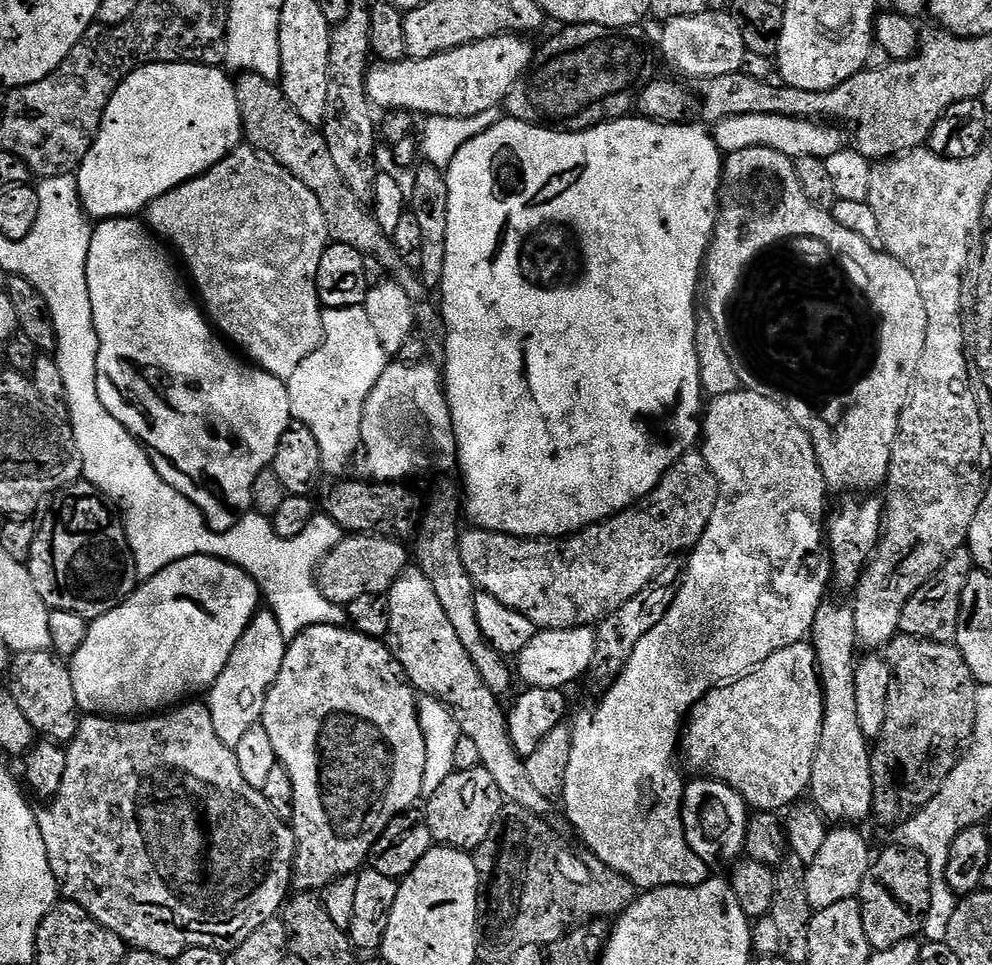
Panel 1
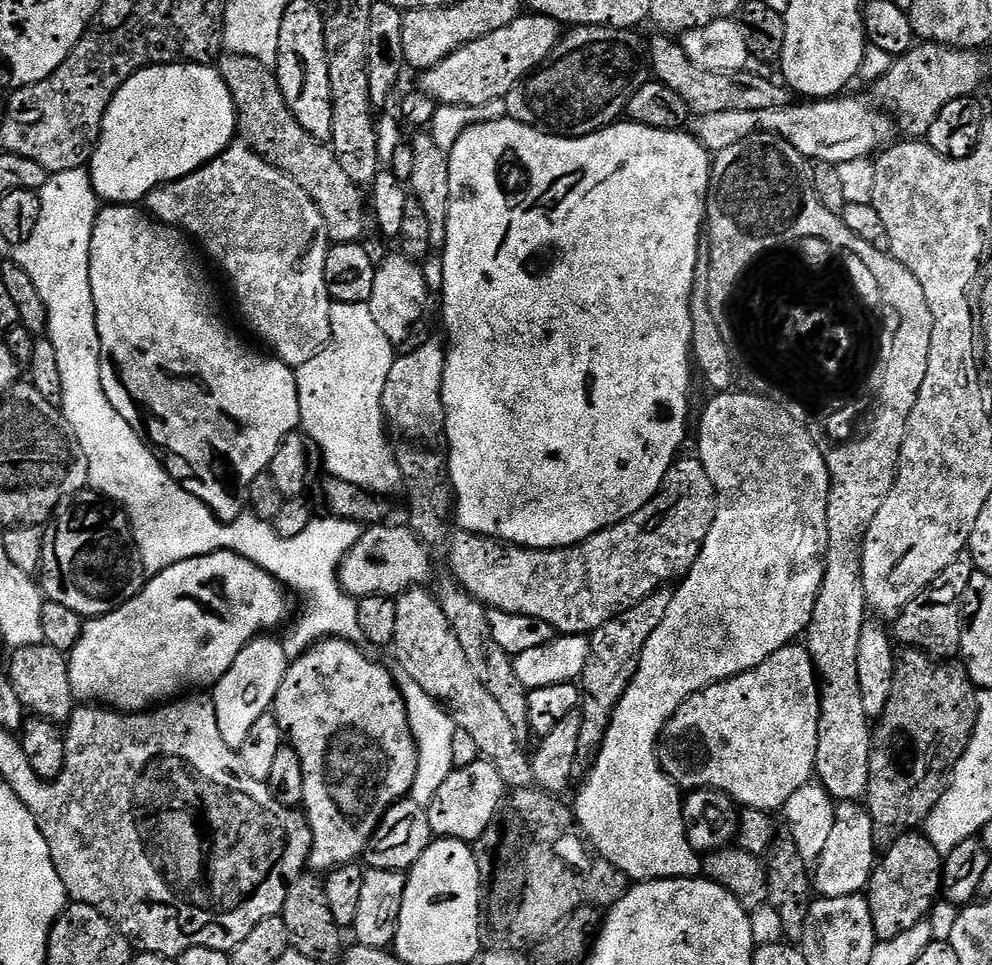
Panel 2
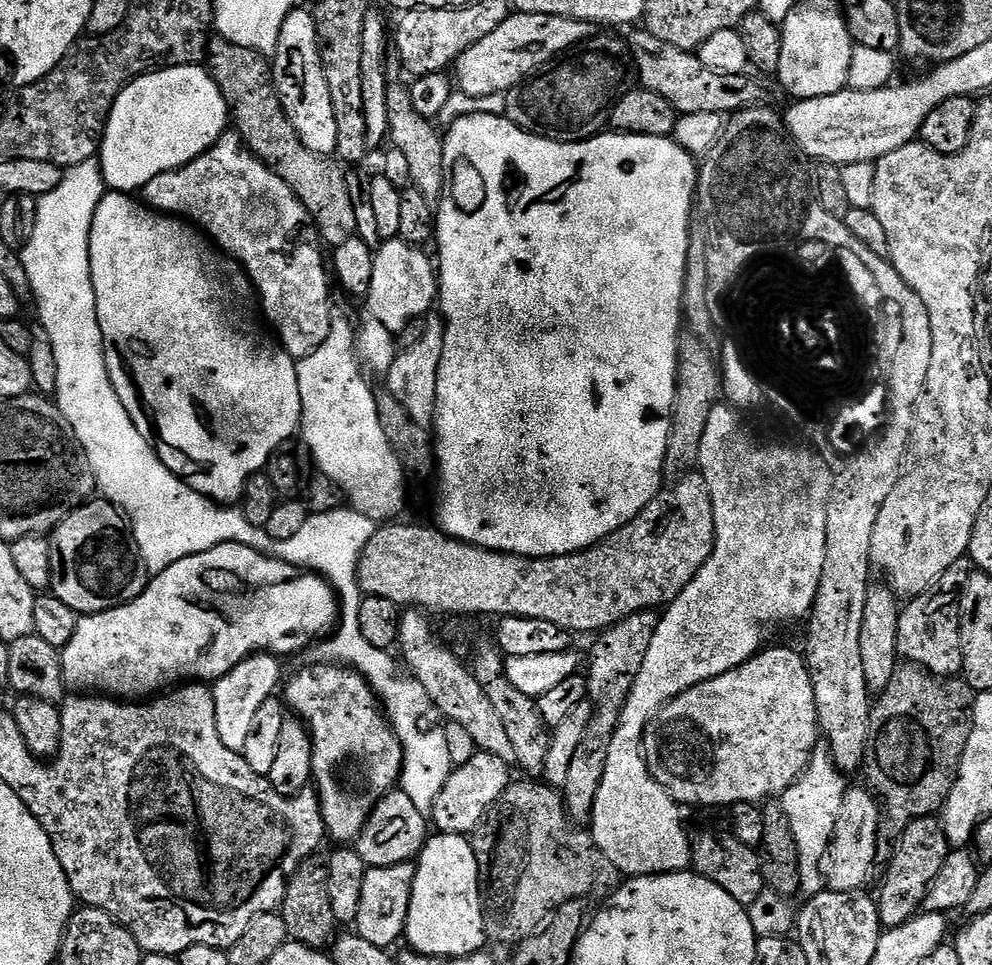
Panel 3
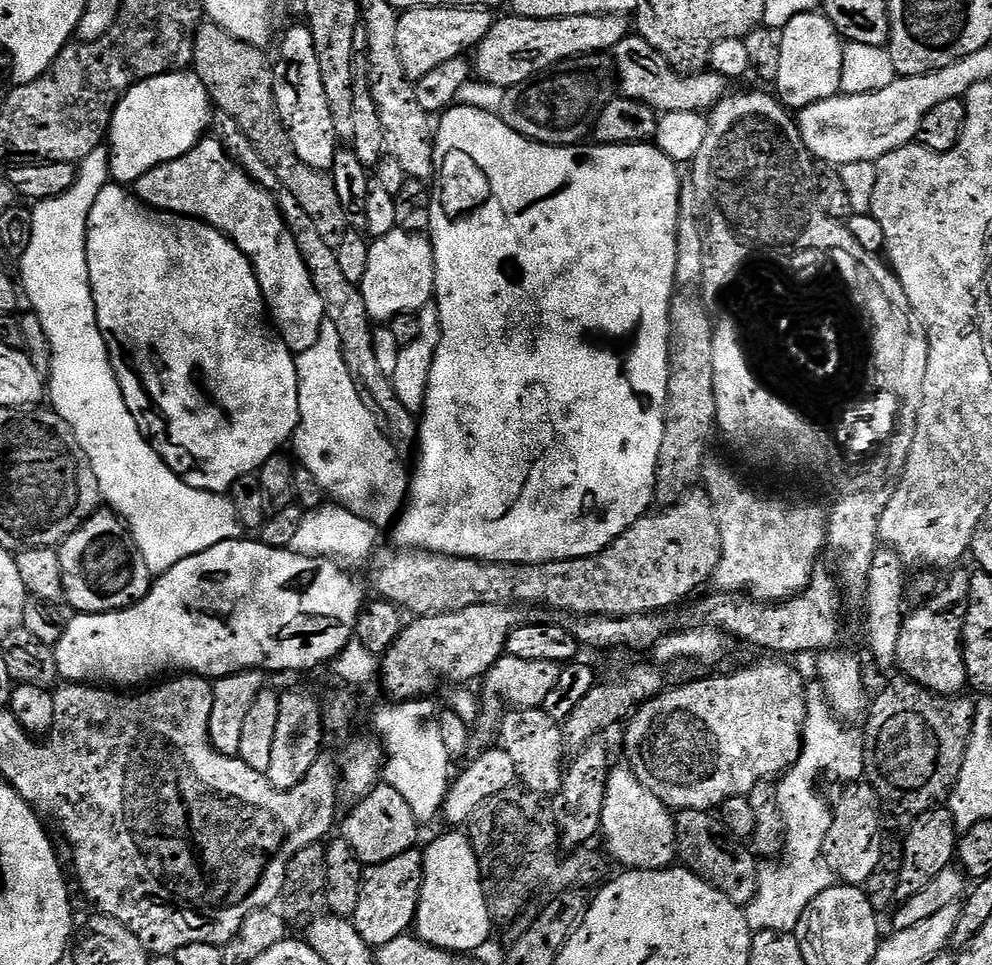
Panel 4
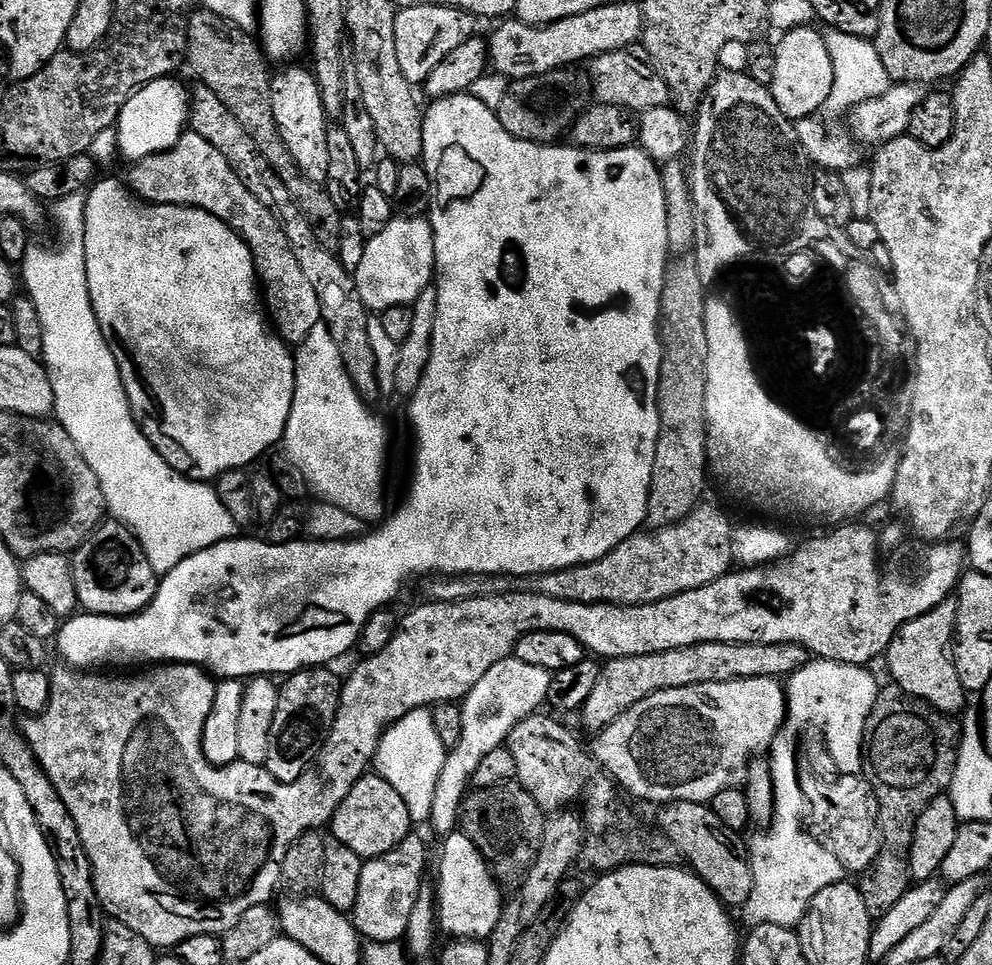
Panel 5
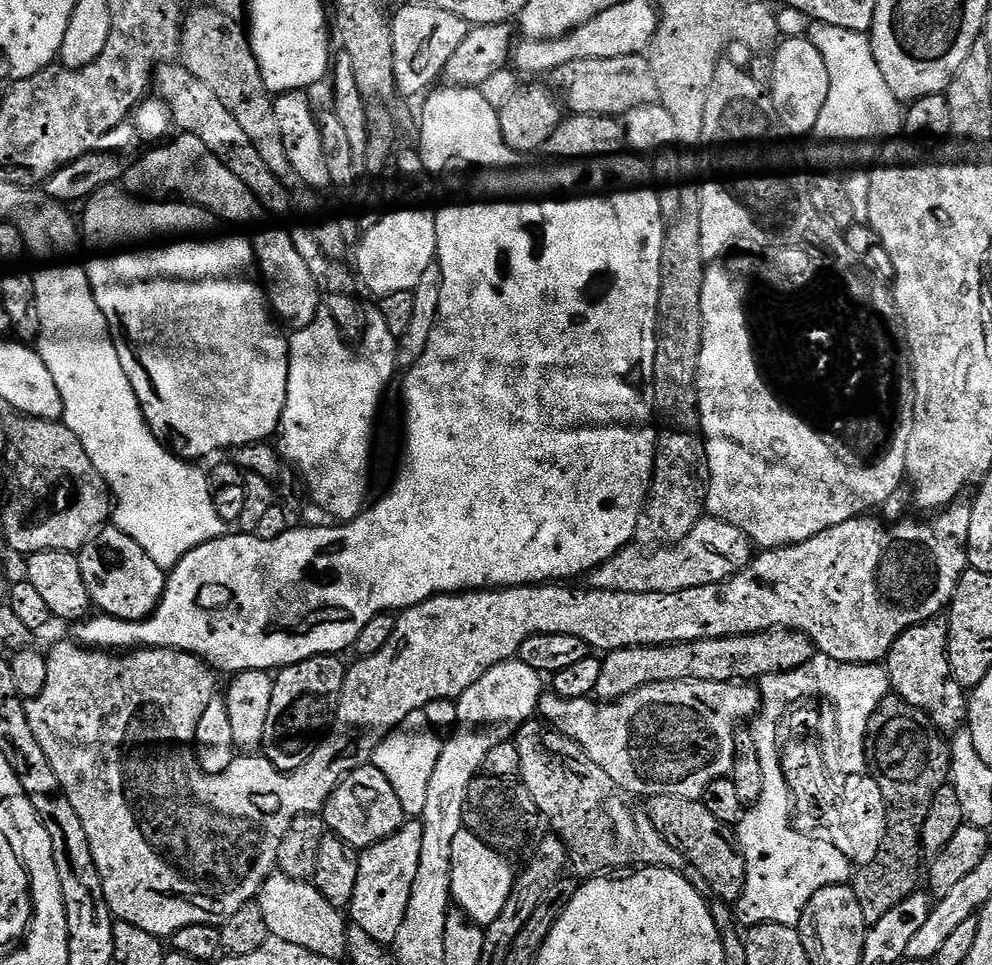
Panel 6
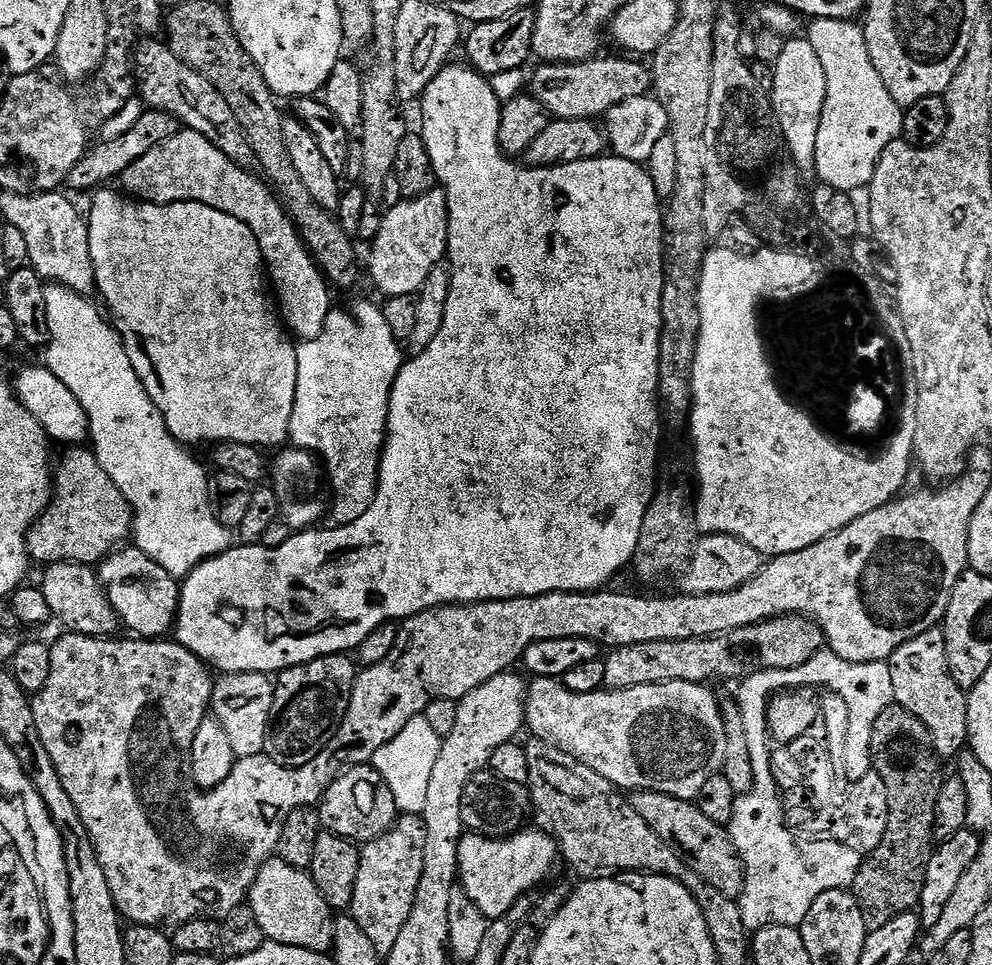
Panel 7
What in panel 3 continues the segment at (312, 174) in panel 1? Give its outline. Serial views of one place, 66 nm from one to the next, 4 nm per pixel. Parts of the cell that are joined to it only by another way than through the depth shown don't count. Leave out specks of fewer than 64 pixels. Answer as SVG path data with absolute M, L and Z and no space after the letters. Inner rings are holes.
M218 36L209 41L208 68L228 104L229 117L233 121L244 120L244 126L239 125L236 131L245 147L291 186L306 206L321 241L335 249L355 237L357 219L350 199L347 173L339 163L336 165L332 163L335 161L314 154L302 144L276 92L269 57Z

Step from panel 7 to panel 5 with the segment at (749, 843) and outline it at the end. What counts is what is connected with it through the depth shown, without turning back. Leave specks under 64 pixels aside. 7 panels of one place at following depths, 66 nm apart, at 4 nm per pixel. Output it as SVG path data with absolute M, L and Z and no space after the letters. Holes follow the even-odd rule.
M819 658L809 659L805 668L799 668L786 680L786 712L793 720L809 720L820 718L830 725L832 748L836 756L840 756L840 764L844 768L861 768L866 764L866 725L868 715L872 712L874 702L878 698L882 684L876 681L876 676L867 667L858 664L839 664L833 660ZM776 736L770 750L776 809L771 824L755 833L752 852L747 853L748 863L752 865L752 889L742 912L748 926L769 924L795 929L804 919L814 894L826 890L826 886L841 883L846 871L817 837L800 836L797 819L802 810L796 805L798 794L796 784L792 784L792 755L786 751L785 737Z

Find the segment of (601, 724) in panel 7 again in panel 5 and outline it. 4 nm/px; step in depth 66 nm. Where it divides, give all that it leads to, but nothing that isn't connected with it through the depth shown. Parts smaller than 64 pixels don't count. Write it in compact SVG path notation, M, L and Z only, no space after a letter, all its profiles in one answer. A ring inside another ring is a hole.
M746 678L745 680L735 680L734 682L706 682L700 685L688 685L681 688L664 689L661 692L650 694L636 705L632 706L614 722L610 722L604 729L597 731L590 752L597 765L621 789L624 788L632 796L637 796L640 800L649 800L655 806L673 804L674 802L694 802L695 804L708 804L722 790L727 788L740 788L744 779L748 777L748 765L752 763L757 753L764 754L771 749L774 738L781 735L786 723L786 688L779 679L770 678Z

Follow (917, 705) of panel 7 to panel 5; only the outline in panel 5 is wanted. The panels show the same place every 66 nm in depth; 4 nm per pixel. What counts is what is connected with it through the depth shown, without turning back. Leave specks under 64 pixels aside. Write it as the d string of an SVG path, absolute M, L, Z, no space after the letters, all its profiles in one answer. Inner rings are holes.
M955 599L943 600L941 604L934 606L934 610L922 614L922 618L906 622L906 626L898 630L886 653L888 672L892 675L891 683L945 714L963 713L964 703L970 700L969 693L965 692L958 678L955 659L949 652L956 638L956 605Z

